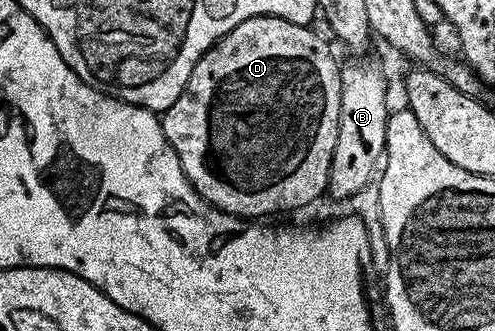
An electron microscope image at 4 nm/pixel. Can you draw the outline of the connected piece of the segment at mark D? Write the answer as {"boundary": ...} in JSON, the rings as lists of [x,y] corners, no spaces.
{"boundary":[[[256,16],[247,18],[247,22],[239,22],[235,30],[231,30],[222,40],[212,44],[195,62],[191,74],[187,78],[187,86],[175,98],[170,108],[160,113],[161,129],[171,142],[175,154],[179,154],[179,162],[183,166],[183,174],[191,182],[207,203],[223,210],[232,216],[242,218],[269,218],[272,212],[293,212],[296,208],[305,208],[313,204],[322,195],[326,195],[331,170],[331,154],[335,154],[335,138],[339,130],[339,94],[341,93],[341,68],[329,49],[329,44],[312,27],[304,24],[292,24],[278,16]]]}

